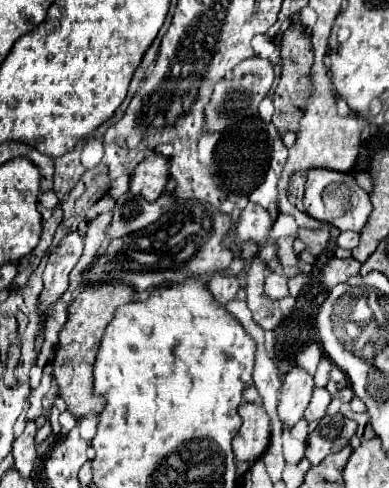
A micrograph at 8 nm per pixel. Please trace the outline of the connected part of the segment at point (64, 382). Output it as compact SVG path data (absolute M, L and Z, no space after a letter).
M103 282L87 286L69 306L69 316L59 332L59 350L55 358L55 380L59 384L59 396L67 402L67 410L81 418L87 412L101 412L105 398L97 396L93 390L93 364L107 324L113 320L115 310L121 304L135 300L135 288L125 282Z

